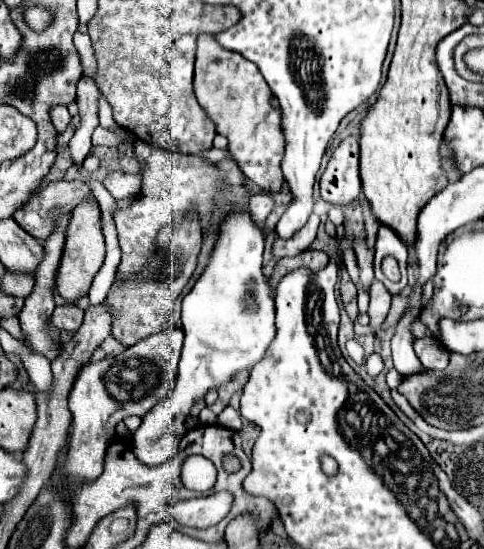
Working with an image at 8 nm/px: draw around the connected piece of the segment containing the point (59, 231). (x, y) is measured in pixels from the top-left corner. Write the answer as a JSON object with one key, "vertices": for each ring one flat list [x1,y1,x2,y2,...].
{"vertices":[[71,213,67,215,61,215,55,219,55,229,51,231,51,235,47,237,45,245,43,245,43,259,35,271,35,287,31,291,31,295,27,297,25,301,25,307,19,315,19,321,21,321,21,329,25,333,25,341,41,355,45,355,47,359,53,359,55,353,59,353,59,345,53,345,53,341,49,339,47,335,47,321,51,319,51,313,55,309,55,275,57,275,57,269,59,269,59,263,61,263,61,257,63,257,63,247,65,247,65,233,67,233,67,227,69,227,69,221,71,221]]}

